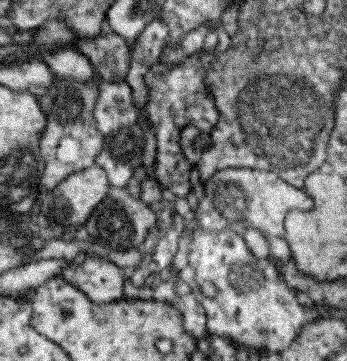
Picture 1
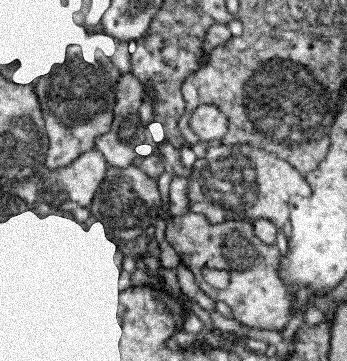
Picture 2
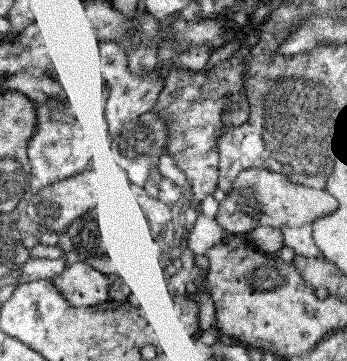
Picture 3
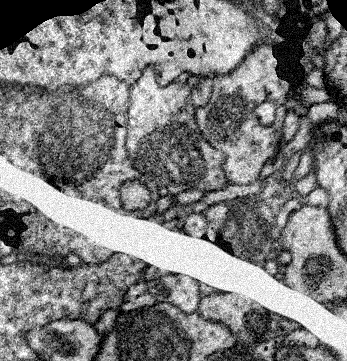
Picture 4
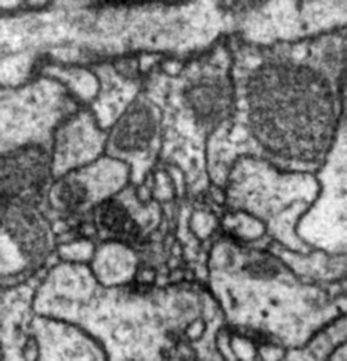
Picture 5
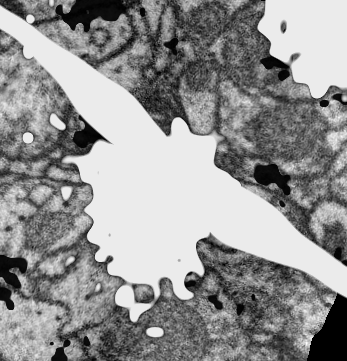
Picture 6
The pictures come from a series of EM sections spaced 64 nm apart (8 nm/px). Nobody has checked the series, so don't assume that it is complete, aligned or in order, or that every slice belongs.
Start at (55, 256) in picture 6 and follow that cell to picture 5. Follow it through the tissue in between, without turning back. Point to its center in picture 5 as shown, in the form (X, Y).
(238, 224)

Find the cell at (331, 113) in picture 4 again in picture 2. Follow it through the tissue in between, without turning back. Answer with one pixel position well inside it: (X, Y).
(192, 324)

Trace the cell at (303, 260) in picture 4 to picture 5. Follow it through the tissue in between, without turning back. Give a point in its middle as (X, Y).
(114, 263)

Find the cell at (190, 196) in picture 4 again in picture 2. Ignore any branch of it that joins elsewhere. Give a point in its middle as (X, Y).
(180, 203)

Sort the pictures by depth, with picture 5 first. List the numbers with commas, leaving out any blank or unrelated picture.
5, 3, 1, 6, 2, 4

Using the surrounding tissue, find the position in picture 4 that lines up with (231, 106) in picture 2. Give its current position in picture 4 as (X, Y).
(107, 183)

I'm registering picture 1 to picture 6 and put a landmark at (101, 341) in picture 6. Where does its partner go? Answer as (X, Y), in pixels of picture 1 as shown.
(298, 168)

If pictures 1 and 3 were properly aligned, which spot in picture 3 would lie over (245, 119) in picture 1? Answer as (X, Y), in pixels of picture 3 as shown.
(266, 119)

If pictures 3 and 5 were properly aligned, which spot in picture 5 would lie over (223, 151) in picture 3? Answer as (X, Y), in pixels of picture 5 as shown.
(204, 143)

